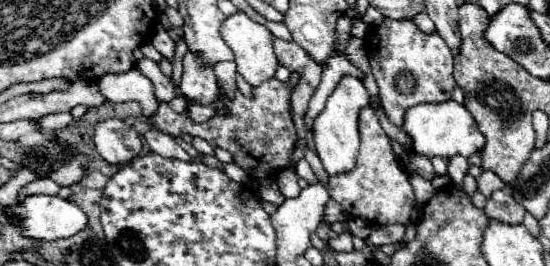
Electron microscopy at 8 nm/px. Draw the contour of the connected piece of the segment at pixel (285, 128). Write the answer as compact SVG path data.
M290 73L290 81L278 81L276 77L266 79L262 85L254 87L252 93L254 97L248 99L244 97L238 89L234 91L234 97L226 97L224 89L218 87L218 95L222 105L226 107L228 113L216 113L214 117L210 117L210 121L204 123L196 123L186 111L184 113L176 113L172 111L170 103L162 101L158 103L156 113L152 113L148 119L148 123L152 127L156 127L162 133L168 133L172 137L180 137L182 133L190 133L192 137L202 137L206 139L212 147L222 147L226 151L232 153L234 163L246 171L252 173L252 177L256 177L256 181L264 181L270 179L272 181L280 175L280 171L284 171L286 167L290 167L290 157L296 145L296 135L294 135L294 123L292 123L292 115L290 115L290 103L292 103L292 91L296 89L300 81L300 73Z

